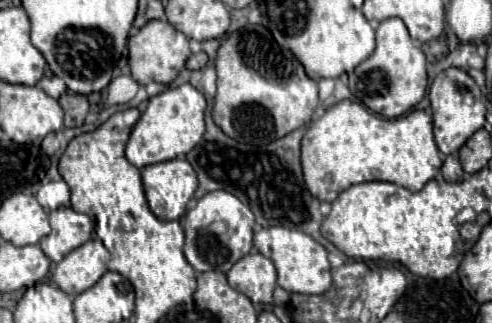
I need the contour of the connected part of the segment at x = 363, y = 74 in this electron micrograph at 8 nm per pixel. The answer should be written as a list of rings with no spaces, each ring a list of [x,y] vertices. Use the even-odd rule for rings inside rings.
[[[384,20],[376,30],[376,50],[368,60],[356,66],[356,76],[358,100],[384,118],[398,118],[408,114],[426,94],[426,56],[412,44],[402,20]]]

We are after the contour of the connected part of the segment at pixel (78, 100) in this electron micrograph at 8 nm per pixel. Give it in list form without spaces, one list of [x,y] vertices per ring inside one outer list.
[[[62,94],[60,106],[64,108],[64,126],[80,126],[88,114],[88,100],[82,94]]]

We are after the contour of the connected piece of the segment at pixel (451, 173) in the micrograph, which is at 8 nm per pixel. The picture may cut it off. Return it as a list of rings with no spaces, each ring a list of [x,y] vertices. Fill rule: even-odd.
[[[446,156],[442,164],[442,176],[446,182],[460,182],[464,178],[464,170],[456,156]]]

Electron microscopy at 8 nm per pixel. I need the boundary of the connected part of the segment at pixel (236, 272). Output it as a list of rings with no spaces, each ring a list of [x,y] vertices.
[[[260,252],[244,256],[228,272],[228,284],[248,296],[254,304],[274,304],[276,288],[276,268],[274,262]]]

